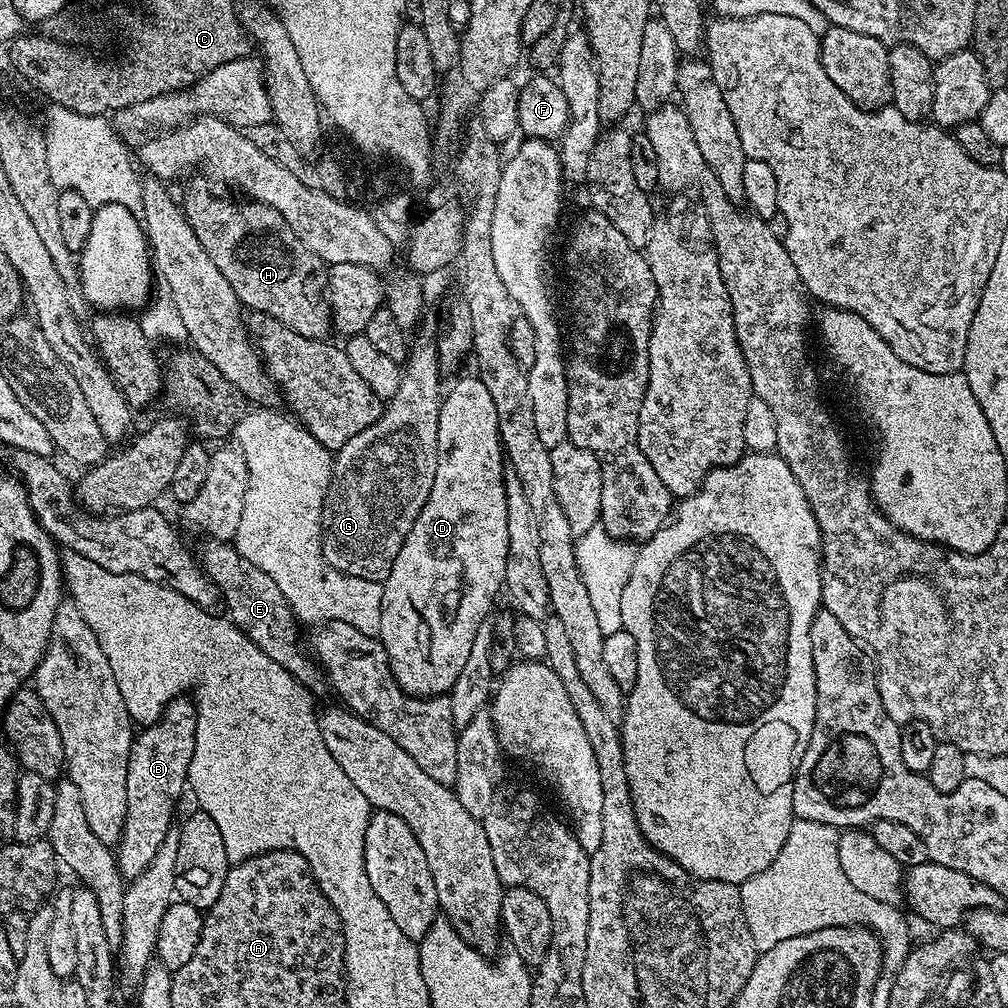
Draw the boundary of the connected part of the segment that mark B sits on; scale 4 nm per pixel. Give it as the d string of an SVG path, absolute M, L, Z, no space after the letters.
M187 695L178 696L164 708L164 713L154 724L147 725L143 730L135 733L132 749L128 755L128 769L126 770L126 818L122 826L120 843L115 845L116 865L125 881L131 882L141 875L153 861L158 846L162 844L166 832L173 828L176 816L176 803L180 795L185 795L190 770L190 758L194 758L196 745L196 706Z

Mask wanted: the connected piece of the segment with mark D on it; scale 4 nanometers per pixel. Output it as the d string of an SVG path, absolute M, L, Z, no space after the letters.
M472 374L472 376L464 376L464 377L463 377L463 376L464 376L464 375L461 375L461 376L460 376L460 377L459 377L459 378L456 378L456 379L460 379L460 378L461 378L461 380L456 380L456 381L454 381L454 382L453 382L453 384L452 384L452 389L450 389L450 390L449 390L449 392L448 392L448 389L447 389L447 392L446 392L446 395L445 395L445 396L444 396L444 397L443 397L443 399L441 399L441 402L440 402L440 413L439 413L439 414L438 414L438 446L439 446L439 447L440 447L440 448L441 448L441 450L446 450L446 451L445 451L445 452L444 452L444 453L443 453L443 455L441 455L441 458L440 458L440 461L439 461L439 462L438 462L438 466L437 466L437 467L436 467L436 473L435 473L435 474L434 474L434 486L430 486L430 498L426 498L426 506L422 506L422 514L418 514L418 522L414 522L414 530L410 530L410 534L406 534L406 542L402 542L402 550L398 550L398 558L394 558L394 566L390 566L390 574L389 574L389 575L388 575L388 577L387 577L387 578L386 578L386 579L384 579L384 580L383 580L383 582L382 582L382 583L383 583L383 585L384 585L384 593L383 593L383 594L382 594L382 618L381 618L381 619L380 619L380 635L379 635L379 637L378 637L378 639L379 639L379 641L380 641L380 645L382 645L382 646L383 646L383 648L384 648L384 649L385 649L385 650L386 650L386 654L387 654L387 655L388 655L388 661L389 661L389 662L390 662L390 670L391 670L391 671L392 671L392 673L393 673L393 674L394 674L394 678L395 678L395 679L396 679L396 681L397 681L397 682L398 682L398 686L399 686L399 687L400 687L400 688L401 688L401 689L402 689L402 690L403 690L403 691L404 691L404 692L406 692L406 693L408 693L408 695L409 695L409 696L422 696L422 697L425 697L425 698L431 698L431 697L434 697L434 696L443 696L443 695L445 695L445 694L447 694L447 693L449 693L449 692L451 692L451 691L452 691L452 687L453 687L453 686L454 686L454 681L456 681L456 680L457 680L457 678L458 678L458 673L460 673L460 671L462 671L462 666L463 666L463 665L464 665L464 664L465 664L465 663L466 663L466 658L467 658L467 656L469 656L469 655L470 655L470 646L474 646L474 634L478 634L478 626L479 626L479 625L480 625L480 623L481 623L481 622L483 622L483 620L486 620L486 619L489 619L489 616L490 616L490 613L488 613L488 611L490 611L490 610L491 610L491 608L492 608L492 603L494 603L494 602L495 602L495 600L496 600L496 591L498 591L498 590L499 590L499 591L501 591L501 589L503 589L503 588L504 588L504 579L505 579L505 578L506 578L506 554L507 554L507 553L508 553L508 547L509 547L509 546L510 546L510 534L509 534L509 533L508 533L508 531L506 531L506 486L505 486L505 485L504 485L504 473L505 473L505 471L506 471L506 457L505 457L505 455L504 455L504 446L503 446L503 444L501 444L501 442L500 442L500 431L499 431L499 430L498 430L498 410L494 410L494 398L490 398L490 390L486 390L486 386L485 386L485 385L484 385L484 384L483 384L483 383L482 383L482 381L481 381L481 380L480 380L480 377L479 377L479 375L476 375L476 374Z

